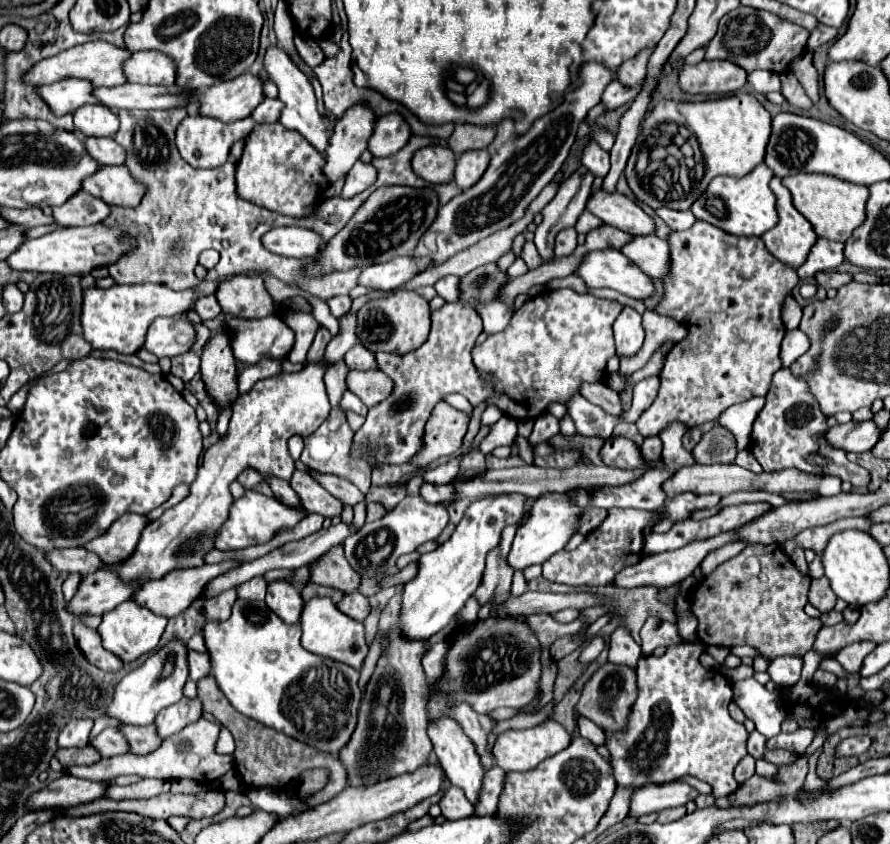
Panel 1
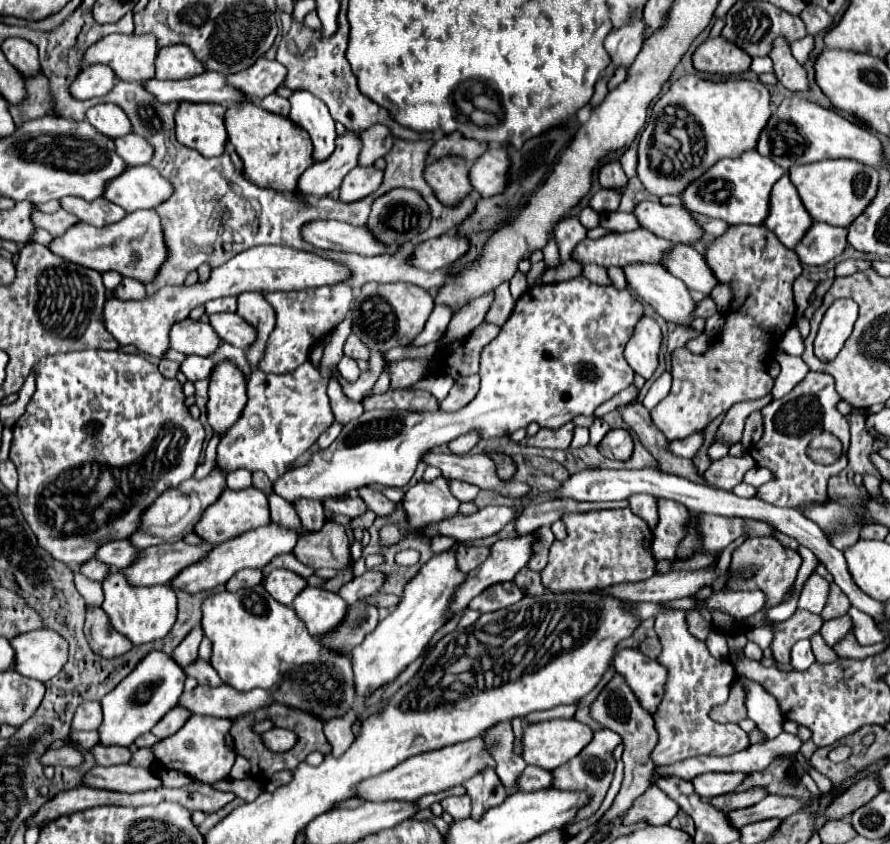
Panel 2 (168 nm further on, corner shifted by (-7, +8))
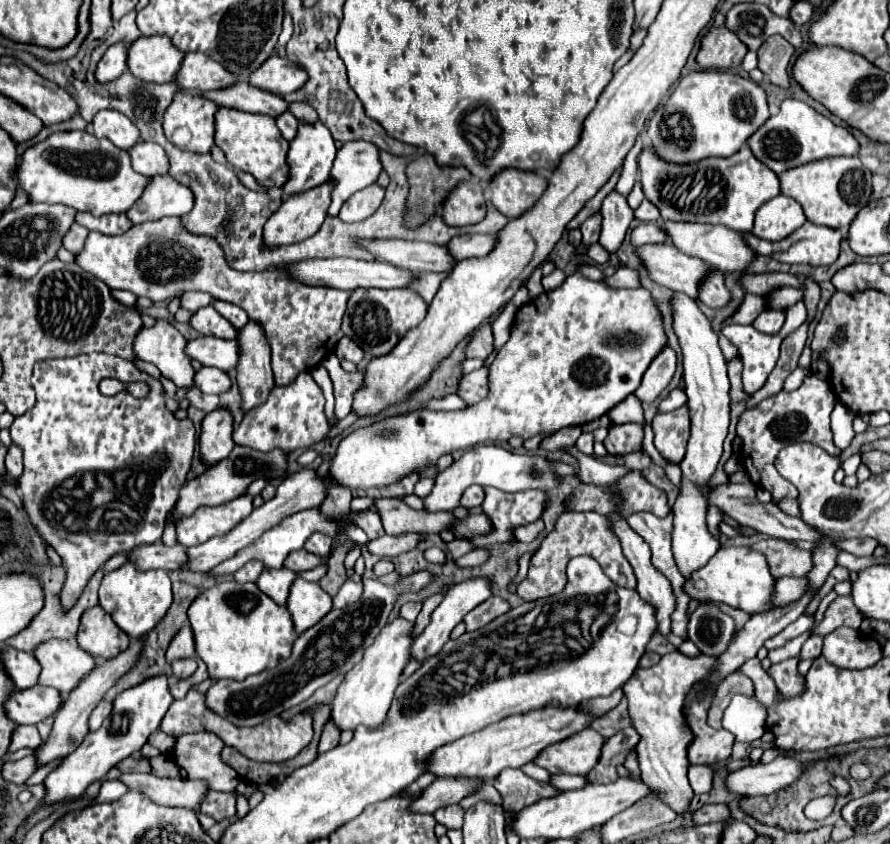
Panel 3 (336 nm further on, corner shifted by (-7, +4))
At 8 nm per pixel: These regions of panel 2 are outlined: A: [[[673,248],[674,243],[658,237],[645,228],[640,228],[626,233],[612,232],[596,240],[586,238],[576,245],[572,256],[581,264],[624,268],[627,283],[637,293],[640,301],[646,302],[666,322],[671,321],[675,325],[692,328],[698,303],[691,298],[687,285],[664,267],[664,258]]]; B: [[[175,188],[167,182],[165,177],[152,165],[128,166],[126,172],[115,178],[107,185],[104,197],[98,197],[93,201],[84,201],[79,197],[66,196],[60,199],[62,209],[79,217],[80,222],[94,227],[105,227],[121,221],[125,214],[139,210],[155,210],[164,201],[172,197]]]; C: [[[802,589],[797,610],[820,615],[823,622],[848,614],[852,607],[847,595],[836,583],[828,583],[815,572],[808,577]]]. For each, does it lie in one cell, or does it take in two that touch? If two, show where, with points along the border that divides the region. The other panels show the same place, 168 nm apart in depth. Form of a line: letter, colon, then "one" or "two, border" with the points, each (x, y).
A: two, border (663, 266), (646, 262), (633, 262), (623, 267)
B: two, border (103, 198), (118, 204), (126, 213)
C: two, border (830, 584), (828, 597), (820, 614)

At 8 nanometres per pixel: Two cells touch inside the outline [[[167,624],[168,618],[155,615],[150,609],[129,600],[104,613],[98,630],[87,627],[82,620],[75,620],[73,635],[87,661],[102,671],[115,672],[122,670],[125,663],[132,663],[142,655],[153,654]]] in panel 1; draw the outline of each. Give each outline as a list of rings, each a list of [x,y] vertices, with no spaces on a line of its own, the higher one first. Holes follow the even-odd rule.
[[[129,600],[120,603],[112,611],[102,615],[98,634],[102,638],[105,649],[114,653],[123,663],[128,664],[140,659],[142,655],[155,652],[167,624],[168,618],[155,615],[150,609]]]
[[[75,620],[73,635],[84,658],[94,665],[94,667],[98,667],[98,669],[105,672],[122,670],[125,663],[114,655],[114,653],[105,649],[98,630],[87,627],[82,620]]]

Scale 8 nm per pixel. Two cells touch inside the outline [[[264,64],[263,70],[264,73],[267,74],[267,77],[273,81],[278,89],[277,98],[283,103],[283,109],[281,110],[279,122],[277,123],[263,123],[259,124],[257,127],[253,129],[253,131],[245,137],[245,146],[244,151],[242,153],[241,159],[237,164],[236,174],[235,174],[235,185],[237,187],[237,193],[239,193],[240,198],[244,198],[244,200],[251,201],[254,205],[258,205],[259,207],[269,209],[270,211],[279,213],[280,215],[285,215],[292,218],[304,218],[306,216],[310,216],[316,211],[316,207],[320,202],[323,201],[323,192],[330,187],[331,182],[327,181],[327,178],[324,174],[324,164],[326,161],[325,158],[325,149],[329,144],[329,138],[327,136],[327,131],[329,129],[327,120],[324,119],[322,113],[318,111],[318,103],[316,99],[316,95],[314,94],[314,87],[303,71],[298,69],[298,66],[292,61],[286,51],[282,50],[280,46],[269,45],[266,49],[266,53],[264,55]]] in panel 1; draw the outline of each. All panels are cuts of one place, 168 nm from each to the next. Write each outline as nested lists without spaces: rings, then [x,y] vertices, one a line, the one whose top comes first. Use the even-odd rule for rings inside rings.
[[[269,45],[264,55],[263,70],[267,77],[273,81],[278,89],[277,98],[283,103],[279,123],[287,129],[296,130],[304,136],[313,148],[325,154],[325,149],[329,144],[327,131],[329,129],[327,120],[318,111],[318,103],[314,94],[314,87],[303,71],[292,61],[286,51],[280,46]]]
[[[263,123],[259,124],[257,127],[253,129],[253,131],[245,137],[245,146],[244,151],[242,153],[241,159],[237,164],[236,174],[235,174],[235,185],[237,187],[237,193],[239,193],[240,198],[244,198],[244,200],[251,201],[254,205],[258,205],[259,207],[269,209],[270,211],[279,213],[280,215],[285,215],[292,218],[304,218],[306,216],[310,216],[316,211],[316,207],[320,202],[323,201],[323,192],[330,187],[331,182],[327,181],[327,178],[324,174],[324,164],[326,161],[325,154],[313,148],[312,143],[309,143],[308,140],[301,136],[300,133],[297,133],[296,130],[287,129],[283,127],[281,123]]]

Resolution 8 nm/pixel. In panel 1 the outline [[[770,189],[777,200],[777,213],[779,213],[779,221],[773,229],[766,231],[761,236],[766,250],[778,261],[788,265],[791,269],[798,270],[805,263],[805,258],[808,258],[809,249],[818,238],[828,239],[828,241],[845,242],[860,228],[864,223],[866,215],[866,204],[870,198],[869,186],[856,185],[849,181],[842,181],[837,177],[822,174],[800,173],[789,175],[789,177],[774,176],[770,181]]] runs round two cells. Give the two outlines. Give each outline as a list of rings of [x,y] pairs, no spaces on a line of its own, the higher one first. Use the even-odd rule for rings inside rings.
[[[804,172],[783,177],[781,181],[792,194],[794,207],[810,221],[818,238],[845,242],[856,229],[860,228],[867,217],[866,204],[870,198],[869,186],[842,181],[831,175]]]
[[[774,176],[770,181],[770,189],[774,195],[776,195],[777,200],[777,213],[779,213],[779,221],[773,229],[766,231],[761,236],[766,250],[778,261],[788,265],[791,269],[798,270],[802,264],[805,263],[805,258],[808,258],[809,249],[812,249],[812,246],[818,240],[818,236],[814,233],[814,229],[810,221],[797,211],[794,207],[794,202],[792,199],[792,194],[789,189],[784,187],[782,184],[781,178]]]

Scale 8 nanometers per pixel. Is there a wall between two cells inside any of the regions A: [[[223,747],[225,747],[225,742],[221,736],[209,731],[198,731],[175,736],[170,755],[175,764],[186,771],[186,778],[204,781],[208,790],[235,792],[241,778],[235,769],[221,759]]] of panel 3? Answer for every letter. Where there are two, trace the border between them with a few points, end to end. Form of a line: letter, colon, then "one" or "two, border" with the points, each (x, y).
A: one

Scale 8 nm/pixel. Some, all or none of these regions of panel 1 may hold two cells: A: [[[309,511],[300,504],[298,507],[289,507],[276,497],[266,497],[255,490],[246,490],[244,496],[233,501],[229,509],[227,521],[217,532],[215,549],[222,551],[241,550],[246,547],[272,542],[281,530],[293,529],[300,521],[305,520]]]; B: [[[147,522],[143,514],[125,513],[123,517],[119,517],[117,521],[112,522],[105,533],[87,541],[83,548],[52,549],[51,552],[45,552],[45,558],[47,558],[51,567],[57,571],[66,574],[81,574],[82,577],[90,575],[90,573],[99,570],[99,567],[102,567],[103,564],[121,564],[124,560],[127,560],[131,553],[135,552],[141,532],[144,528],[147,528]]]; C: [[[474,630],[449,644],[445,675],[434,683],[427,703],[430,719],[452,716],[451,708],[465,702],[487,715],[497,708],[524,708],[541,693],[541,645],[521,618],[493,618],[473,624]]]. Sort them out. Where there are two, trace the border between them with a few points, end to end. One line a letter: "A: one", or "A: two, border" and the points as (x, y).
A: one
B: two, border (82, 548), (93, 552), (103, 563)
C: one

